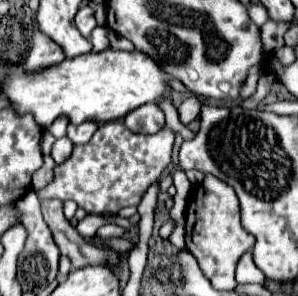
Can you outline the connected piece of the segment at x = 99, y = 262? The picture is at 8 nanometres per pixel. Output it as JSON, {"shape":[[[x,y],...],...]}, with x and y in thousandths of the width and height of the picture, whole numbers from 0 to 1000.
{"shape":[[[161,676],[141,689],[141,730],[174,777],[174,797],[215,865],[242,878],[242,905],[282,905],[282,899],[403,899],[403,865],[369,845],[342,845],[315,824],[295,824],[255,770],[235,764],[235,750],[208,723],[208,682],[201,676]]]}

